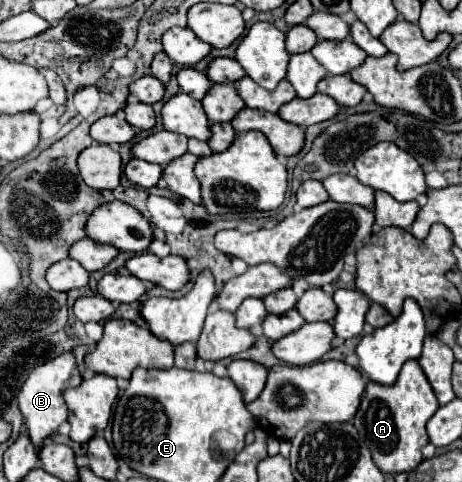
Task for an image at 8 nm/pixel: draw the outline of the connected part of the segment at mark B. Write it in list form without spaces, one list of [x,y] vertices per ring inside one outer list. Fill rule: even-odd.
[[[62,353],[60,357],[46,361],[44,365],[36,367],[30,373],[30,377],[26,379],[26,383],[22,385],[22,389],[18,393],[18,407],[24,417],[24,427],[28,431],[28,437],[36,449],[40,449],[44,439],[48,439],[52,433],[56,433],[60,429],[62,423],[68,421],[68,407],[62,399],[62,393],[64,393],[64,389],[78,387],[80,383],[82,383],[82,375],[78,371],[78,365],[76,365],[76,359],[72,353]]]

